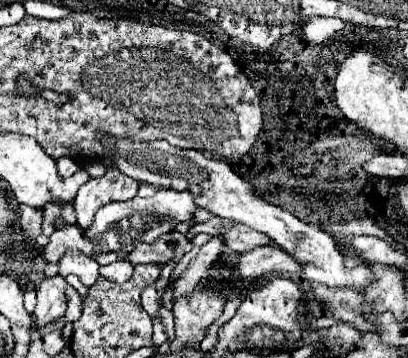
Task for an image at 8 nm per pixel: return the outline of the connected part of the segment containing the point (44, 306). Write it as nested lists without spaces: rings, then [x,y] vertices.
[[[61,275],[43,279],[43,283],[37,291],[37,305],[33,311],[37,329],[43,329],[45,325],[63,317],[65,307],[67,307],[65,287],[67,287],[67,281]]]

